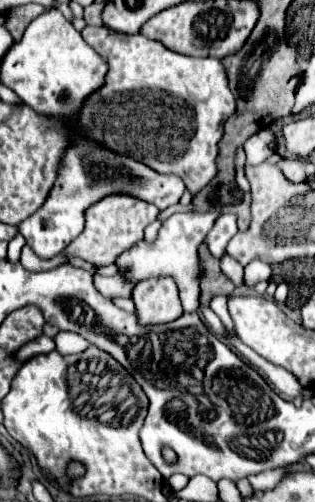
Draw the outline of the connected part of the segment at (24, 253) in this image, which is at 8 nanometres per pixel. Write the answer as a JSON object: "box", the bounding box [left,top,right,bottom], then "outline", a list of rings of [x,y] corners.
{"box":[20,245,67,272],"outline":[[[25,245],[21,250],[20,260],[24,268],[31,270],[31,272],[39,272],[39,270],[53,270],[55,266],[61,266],[61,264],[67,264],[67,256],[65,254],[59,254],[51,260],[41,260],[35,252],[31,252],[31,247]]]}

